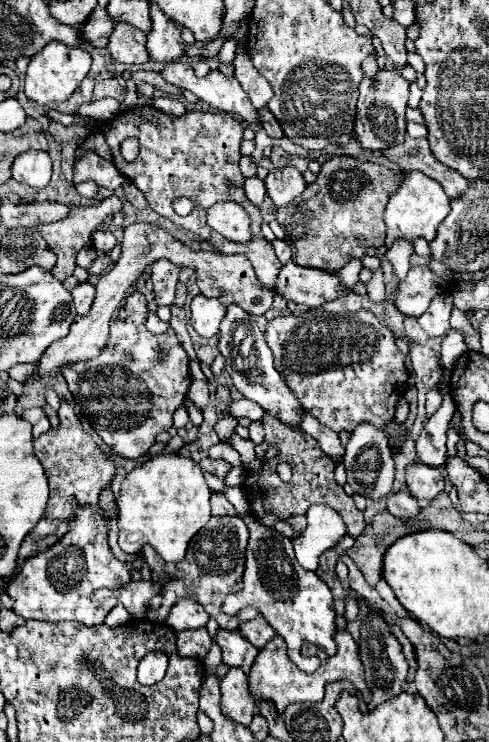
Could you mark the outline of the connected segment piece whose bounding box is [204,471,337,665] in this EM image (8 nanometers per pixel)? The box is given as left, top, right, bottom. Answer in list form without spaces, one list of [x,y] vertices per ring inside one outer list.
[[[205,471],[204,477],[207,485],[213,491],[222,491],[225,497],[237,507],[239,515],[247,521],[249,527],[249,545],[247,545],[247,555],[245,555],[245,571],[243,571],[243,591],[229,595],[223,603],[223,611],[229,615],[235,615],[243,607],[255,607],[265,621],[285,639],[287,643],[287,653],[293,663],[299,665],[299,649],[303,641],[317,643],[321,645],[327,655],[335,655],[337,647],[333,641],[335,633],[335,611],[333,611],[333,597],[329,587],[313,573],[303,567],[299,567],[295,553],[293,553],[293,543],[287,539],[283,533],[269,529],[255,521],[251,515],[247,515],[249,503],[239,487],[225,487],[219,478]]]

